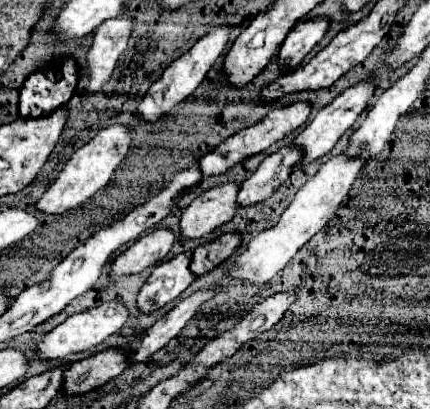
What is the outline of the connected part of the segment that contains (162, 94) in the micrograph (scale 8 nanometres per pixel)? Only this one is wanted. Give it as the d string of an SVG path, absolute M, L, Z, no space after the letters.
M219 25L219 27L213 27L207 35L199 37L197 43L195 43L187 53L183 53L179 59L175 59L175 61L163 71L161 79L157 79L155 85L149 87L149 91L145 93L141 105L137 107L137 113L139 113L145 121L159 121L161 115L171 113L171 109L173 109L179 101L183 101L185 97L189 97L189 95L197 89L197 85L205 79L207 71L209 71L211 65L217 61L217 57L223 53L225 45L229 43L229 35L233 33L233 29L235 29L235 25Z

